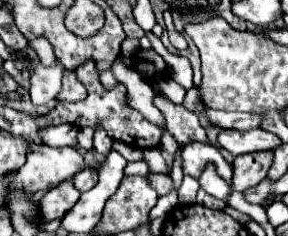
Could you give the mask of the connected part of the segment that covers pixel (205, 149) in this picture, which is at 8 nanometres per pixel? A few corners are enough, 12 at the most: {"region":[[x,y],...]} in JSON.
{"region":[[211,144],[183,148],[183,172],[199,178],[205,164],[215,164],[231,184],[231,166]]}

